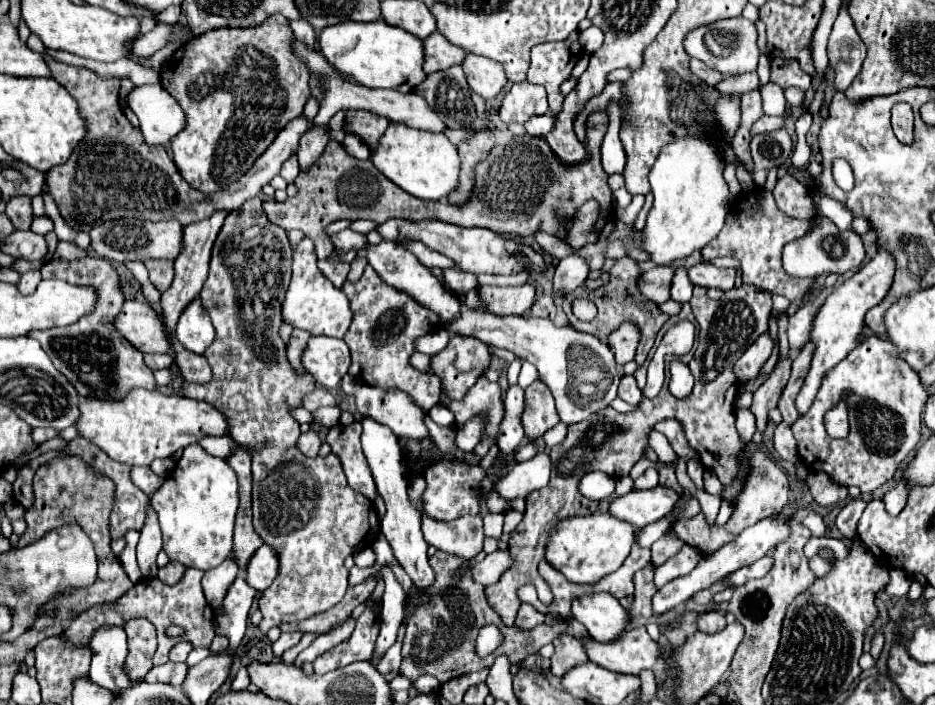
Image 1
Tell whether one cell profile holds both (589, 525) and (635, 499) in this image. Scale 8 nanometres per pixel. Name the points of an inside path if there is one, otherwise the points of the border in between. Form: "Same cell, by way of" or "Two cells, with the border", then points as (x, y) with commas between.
Two cells, with the border (609, 512), (610, 514), (613, 514), (616, 518), (629, 522), (630, 524), (632, 524), (632, 526), (635, 526), (637, 530)

